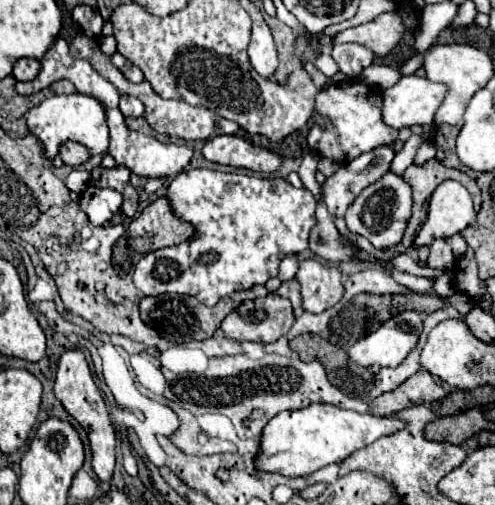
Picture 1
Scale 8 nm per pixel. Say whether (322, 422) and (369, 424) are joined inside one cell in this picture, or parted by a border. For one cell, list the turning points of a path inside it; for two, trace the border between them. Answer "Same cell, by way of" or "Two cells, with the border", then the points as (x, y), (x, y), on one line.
Same cell, by way of (346, 415)

